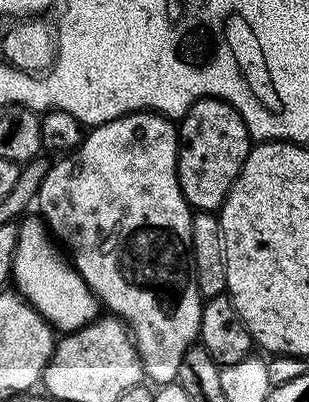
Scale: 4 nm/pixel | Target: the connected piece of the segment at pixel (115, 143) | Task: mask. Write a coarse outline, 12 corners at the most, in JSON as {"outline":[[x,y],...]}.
{"outline":[[95,125],[38,212],[156,386],[202,297],[178,128]]}

